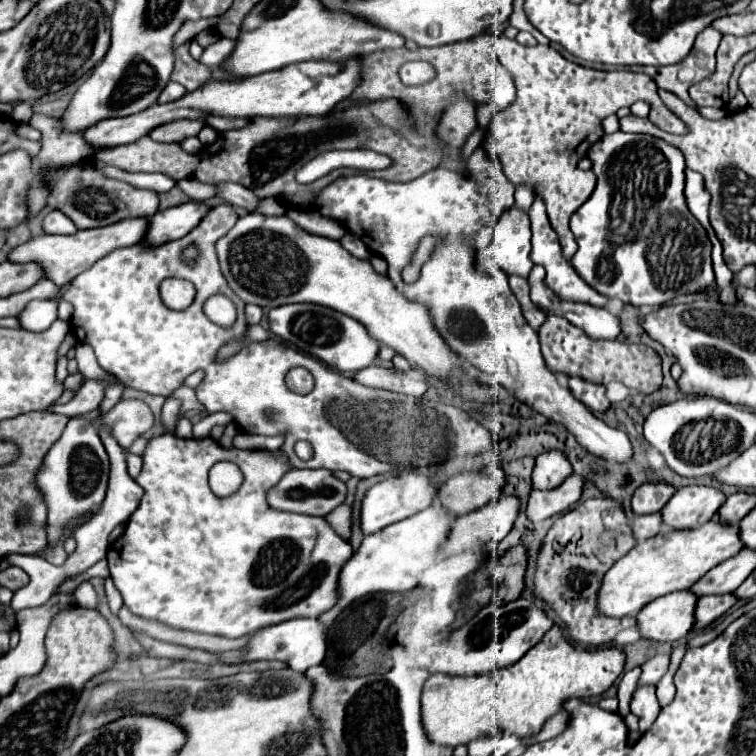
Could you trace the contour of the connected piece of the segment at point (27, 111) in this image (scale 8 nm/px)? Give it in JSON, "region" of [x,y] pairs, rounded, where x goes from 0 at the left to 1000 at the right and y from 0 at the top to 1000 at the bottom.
{"region":[[[22,136],[20,139],[20,144],[17,144],[17,149],[12,152],[17,160],[22,160],[22,163],[38,163],[38,157],[42,153],[42,142],[41,139],[36,139],[36,136]]]}

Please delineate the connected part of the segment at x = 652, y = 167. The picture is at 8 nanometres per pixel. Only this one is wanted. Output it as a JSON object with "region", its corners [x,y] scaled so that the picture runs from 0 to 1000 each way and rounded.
{"region":[[[808,176],[779,197],[790,247],[782,263],[755,287],[755,306],[766,324],[755,343],[758,356],[779,380],[800,393],[821,396],[837,406],[874,406],[882,398],[922,388],[943,377],[946,361],[940,351],[940,319],[933,303],[917,290],[906,274],[906,210],[901,200],[869,181],[840,176]]]}

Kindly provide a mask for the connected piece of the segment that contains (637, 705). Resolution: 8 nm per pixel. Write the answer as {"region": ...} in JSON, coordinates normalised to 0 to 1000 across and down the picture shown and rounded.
{"region":[[[845,909],[837,917],[835,943],[840,943],[845,948],[845,967],[848,970],[861,964],[872,940],[874,940],[874,935],[872,935],[872,927],[866,922],[866,909]]]}

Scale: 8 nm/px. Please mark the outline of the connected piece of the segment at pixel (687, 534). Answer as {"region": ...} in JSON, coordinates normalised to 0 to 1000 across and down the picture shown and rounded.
{"region":[[[935,689],[911,702],[872,702],[864,713],[843,718],[827,737],[808,747],[790,782],[790,811],[798,816],[843,813],[864,792],[911,779],[940,750],[975,734],[980,726],[978,700],[948,689]]]}

